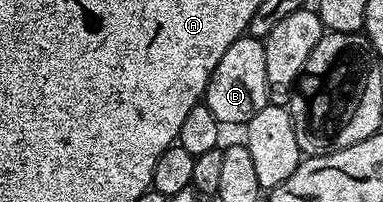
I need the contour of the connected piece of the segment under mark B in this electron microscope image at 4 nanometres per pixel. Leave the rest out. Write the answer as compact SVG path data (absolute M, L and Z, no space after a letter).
M243 36L237 38L220 56L220 64L212 72L206 85L204 105L210 109L216 120L227 126L241 127L250 122L260 108L264 108L271 101L272 88L268 84L268 72L264 65L264 41L260 38Z

